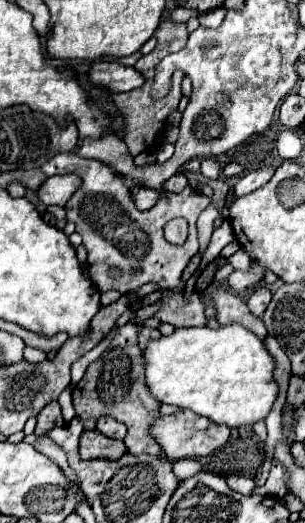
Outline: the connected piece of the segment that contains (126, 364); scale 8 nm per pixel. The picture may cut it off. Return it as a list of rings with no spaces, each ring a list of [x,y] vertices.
[[[134,324],[120,326],[112,344],[106,352],[88,366],[84,378],[72,390],[72,404],[76,410],[76,418],[82,420],[84,430],[92,430],[98,418],[108,416],[122,424],[126,424],[126,448],[132,454],[154,454],[162,456],[162,446],[154,442],[150,436],[150,428],[156,418],[160,418],[160,402],[154,400],[150,388],[146,388],[144,378],[144,354],[138,346],[138,328]]]

